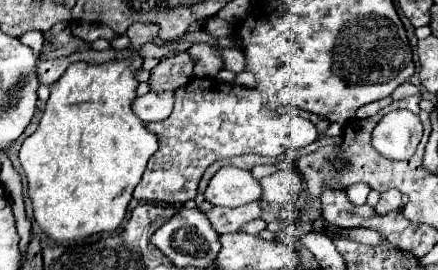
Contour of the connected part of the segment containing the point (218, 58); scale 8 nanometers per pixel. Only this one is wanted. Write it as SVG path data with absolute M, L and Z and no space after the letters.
M194 44L188 52L196 62L194 66L196 78L216 78L216 74L224 68L224 58L220 50L210 44Z

